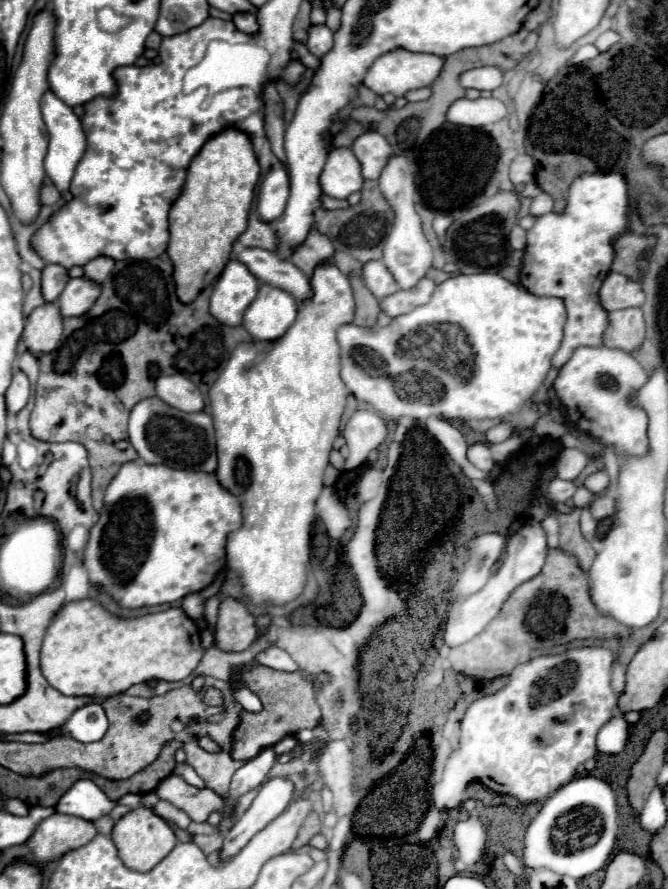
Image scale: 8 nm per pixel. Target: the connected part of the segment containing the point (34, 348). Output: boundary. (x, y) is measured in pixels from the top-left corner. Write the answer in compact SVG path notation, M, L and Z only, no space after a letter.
M48 302L36 308L26 318L22 340L32 354L42 356L56 350L60 336L62 336L62 314L54 304Z

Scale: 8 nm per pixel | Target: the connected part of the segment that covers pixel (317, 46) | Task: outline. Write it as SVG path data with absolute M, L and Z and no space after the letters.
M312 26L310 34L308 34L308 40L306 40L306 46L314 56L322 58L334 46L332 30L326 28L326 26Z

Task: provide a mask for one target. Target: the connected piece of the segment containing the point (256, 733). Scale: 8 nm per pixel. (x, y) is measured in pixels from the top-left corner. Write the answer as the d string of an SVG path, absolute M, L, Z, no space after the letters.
M250 666L242 672L242 686L248 686L264 704L264 710L260 714L242 714L242 722L236 730L236 746L232 754L236 754L236 760L250 760L260 750L274 746L284 736L296 734L302 728L316 728L320 722L320 708L314 694L314 682L306 678L302 672L278 672L266 666Z

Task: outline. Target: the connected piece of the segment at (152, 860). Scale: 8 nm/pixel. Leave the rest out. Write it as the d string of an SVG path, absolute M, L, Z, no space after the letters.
M154 792L144 794L140 806L136 810L124 814L112 828L112 840L118 848L118 856L124 862L124 866L130 870L136 870L136 872L152 870L178 842L170 824L164 818L160 818L158 814L154 814L154 810L152 810L158 800L160 798Z

